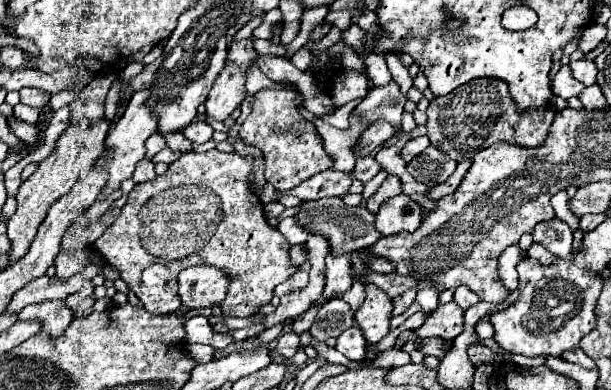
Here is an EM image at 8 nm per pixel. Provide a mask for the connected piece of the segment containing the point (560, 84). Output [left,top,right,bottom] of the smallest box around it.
[551,65,585,99]

